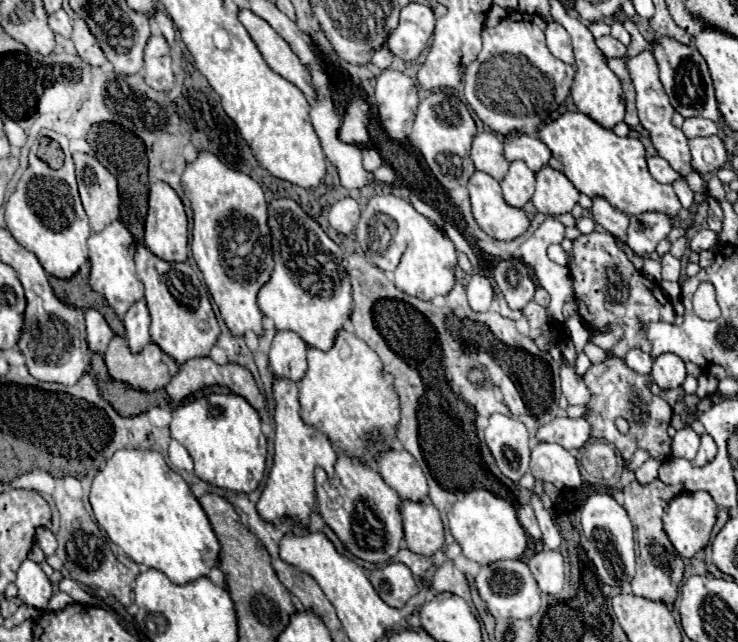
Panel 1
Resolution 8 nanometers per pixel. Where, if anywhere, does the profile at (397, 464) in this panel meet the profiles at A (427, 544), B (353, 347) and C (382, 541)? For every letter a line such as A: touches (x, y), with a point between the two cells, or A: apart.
A: touches (415, 501)
B: touches (382, 453)
C: touches (387, 484)

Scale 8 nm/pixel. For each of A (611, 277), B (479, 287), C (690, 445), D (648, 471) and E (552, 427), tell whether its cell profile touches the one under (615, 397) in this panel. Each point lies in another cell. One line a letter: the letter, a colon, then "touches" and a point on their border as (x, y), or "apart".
A: touches (617, 355)
B: apart
C: touches (670, 447)
D: touches (656, 457)
E: touches (590, 424)

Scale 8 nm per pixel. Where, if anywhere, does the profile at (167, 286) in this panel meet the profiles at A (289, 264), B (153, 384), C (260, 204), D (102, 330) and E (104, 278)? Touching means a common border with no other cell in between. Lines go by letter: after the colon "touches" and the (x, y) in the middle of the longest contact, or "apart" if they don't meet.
A: apart
B: touches (165, 352)
C: touches (201, 279)
D: apart
E: touches (137, 272)

